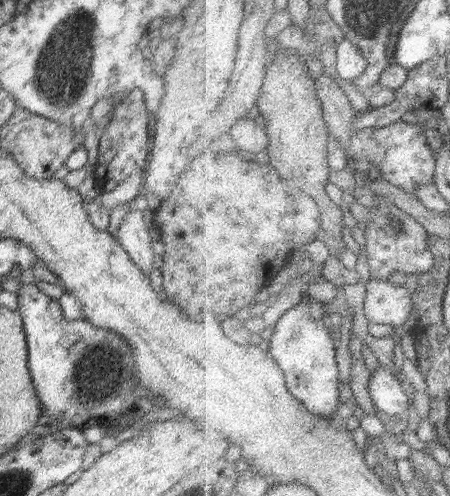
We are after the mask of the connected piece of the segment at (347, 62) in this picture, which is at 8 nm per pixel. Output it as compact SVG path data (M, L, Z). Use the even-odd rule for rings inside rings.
M348 37L337 47L337 74L351 83L361 79L370 66L362 49Z

